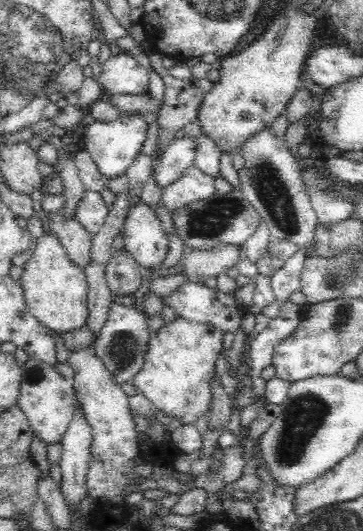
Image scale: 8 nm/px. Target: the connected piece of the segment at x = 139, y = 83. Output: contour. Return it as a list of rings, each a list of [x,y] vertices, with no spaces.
[[[123,52],[108,58],[102,67],[98,83],[105,93],[142,95],[148,93],[150,72],[138,64],[131,53]]]

